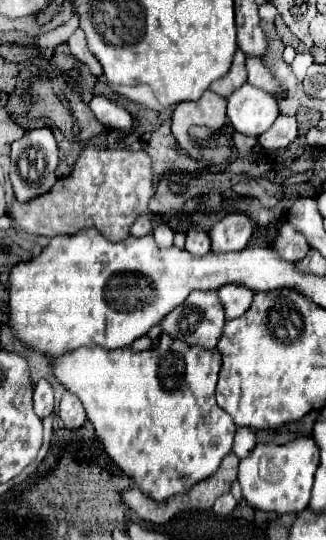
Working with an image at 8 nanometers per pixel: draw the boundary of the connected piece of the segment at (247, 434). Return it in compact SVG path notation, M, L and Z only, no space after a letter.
M247 426L237 428L235 440L233 440L233 452L239 458L247 458L253 452L255 444L257 444L257 434L255 434L253 428L247 428Z

